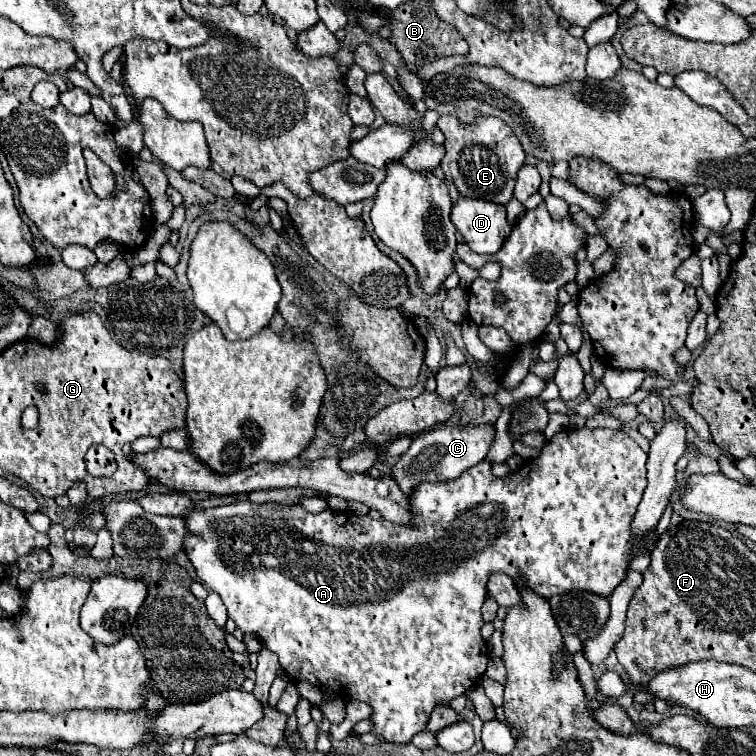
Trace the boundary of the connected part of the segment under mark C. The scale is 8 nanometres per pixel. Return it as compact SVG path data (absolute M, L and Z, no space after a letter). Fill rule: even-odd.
M480 424L480 426L438 426L428 432L422 432L414 436L410 448L402 458L392 466L392 474L396 476L396 482L402 492L408 494L412 486L420 482L442 482L456 478L464 470L476 466L482 462L490 450L490 444L494 442L494 426L492 424Z

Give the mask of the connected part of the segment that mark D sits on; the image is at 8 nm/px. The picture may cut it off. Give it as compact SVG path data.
M472 198L454 204L452 222L476 254L496 254L512 230L502 204Z

